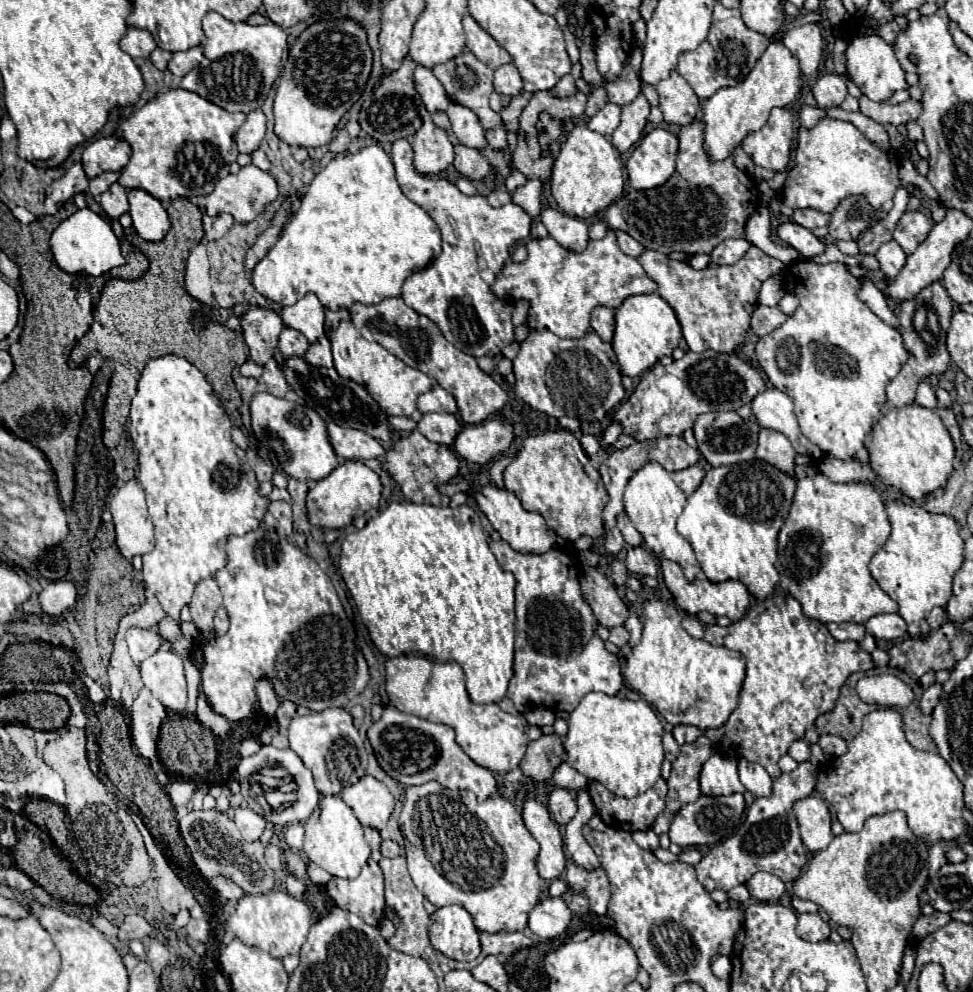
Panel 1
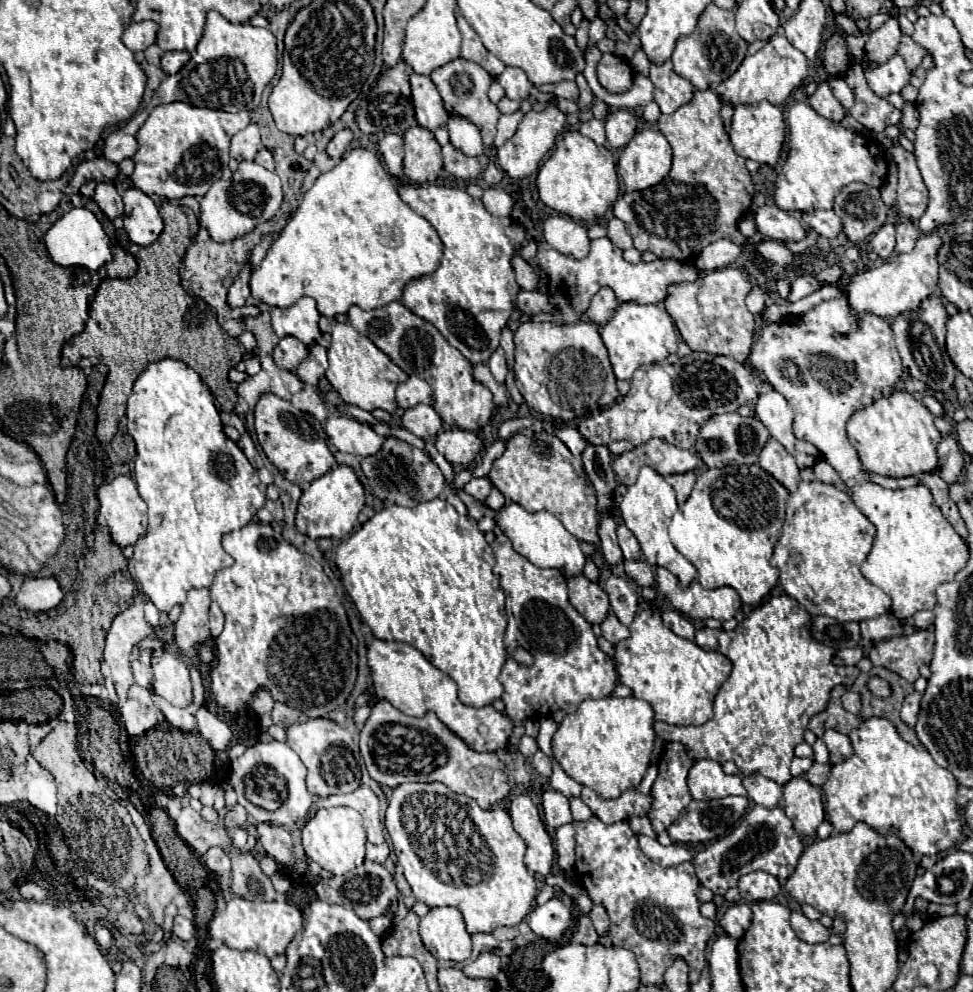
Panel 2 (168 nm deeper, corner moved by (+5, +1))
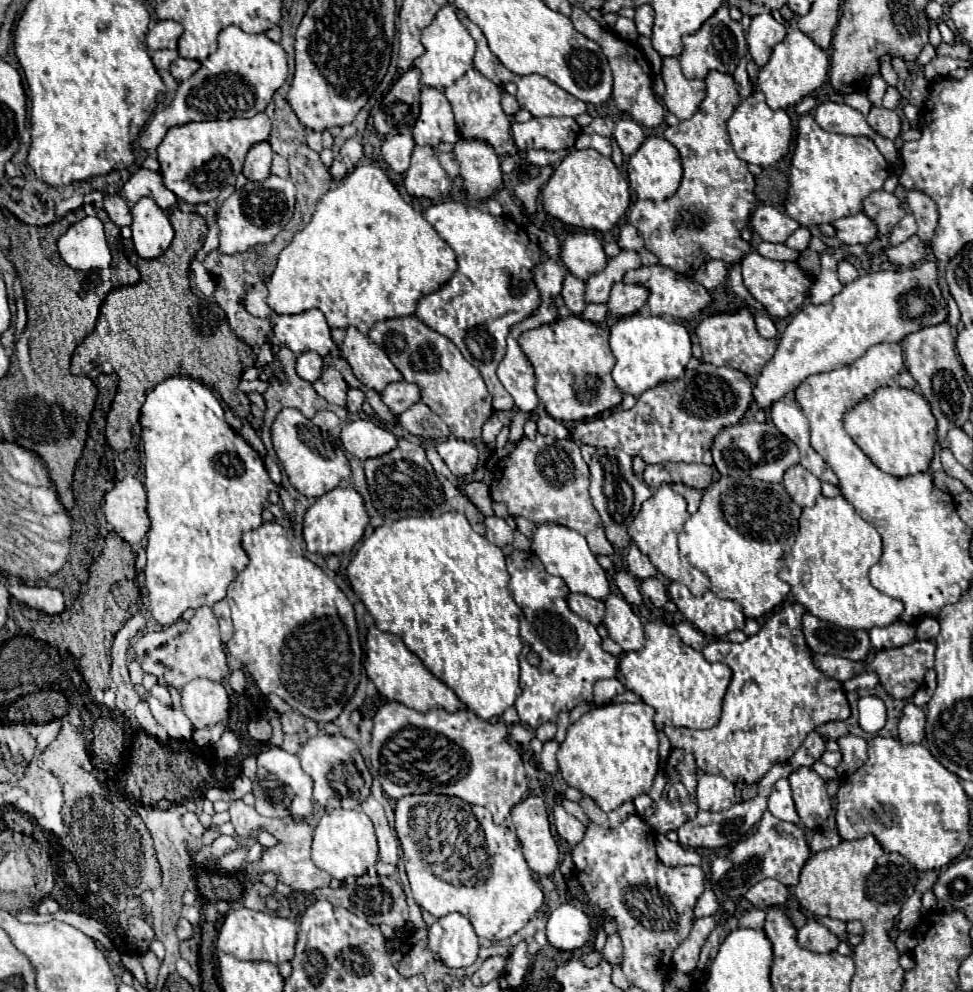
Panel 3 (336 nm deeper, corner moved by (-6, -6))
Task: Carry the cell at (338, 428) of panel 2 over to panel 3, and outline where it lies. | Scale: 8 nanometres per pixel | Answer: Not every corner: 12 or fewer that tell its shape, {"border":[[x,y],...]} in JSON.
{"border":[[369,418],[347,422],[341,442],[359,460],[383,456],[397,438]]}

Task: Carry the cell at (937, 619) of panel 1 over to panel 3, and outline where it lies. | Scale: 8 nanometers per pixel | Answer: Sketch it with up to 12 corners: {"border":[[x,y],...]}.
{"border":[[925,618],[917,626],[917,638],[935,640],[939,622]]}

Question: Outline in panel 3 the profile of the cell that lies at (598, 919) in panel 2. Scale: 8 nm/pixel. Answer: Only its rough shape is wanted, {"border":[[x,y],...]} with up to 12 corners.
{"border":[[617,934],[607,938],[603,960],[611,966],[621,964],[623,946]]}

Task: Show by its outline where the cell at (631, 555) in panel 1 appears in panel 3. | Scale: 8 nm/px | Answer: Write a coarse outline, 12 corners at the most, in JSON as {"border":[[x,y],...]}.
{"border":[[659,578],[641,582],[645,594],[655,608],[667,602],[667,590]]}

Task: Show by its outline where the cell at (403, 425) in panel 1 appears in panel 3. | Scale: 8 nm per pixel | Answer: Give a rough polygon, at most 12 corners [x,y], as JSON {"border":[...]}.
{"border":[[333,366],[325,368],[313,388],[327,402],[347,402],[347,382]]}

